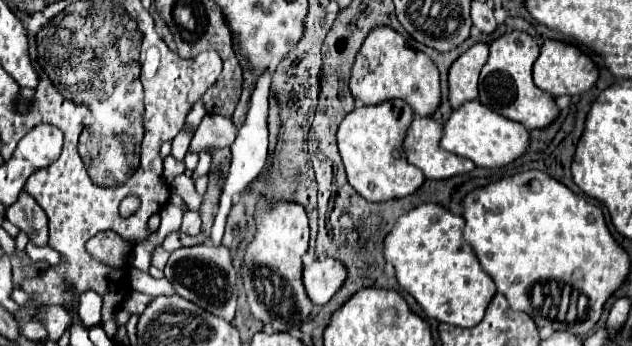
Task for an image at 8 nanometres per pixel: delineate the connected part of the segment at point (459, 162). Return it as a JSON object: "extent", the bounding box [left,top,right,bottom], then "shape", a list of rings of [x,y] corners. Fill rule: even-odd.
{"extent":[403,117,473,179],"shape":[[[413,117],[415,121],[409,125],[409,133],[405,135],[403,149],[407,161],[419,167],[427,179],[447,179],[451,175],[459,175],[471,171],[473,161],[449,153],[439,147],[441,139],[441,123],[433,117]]]}

